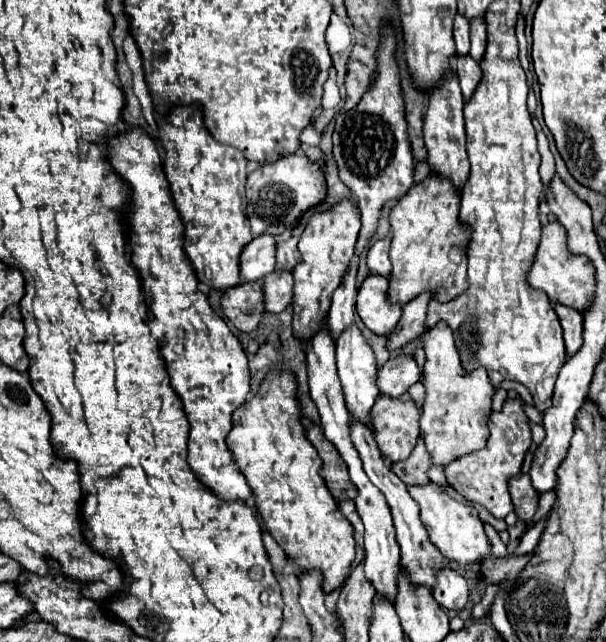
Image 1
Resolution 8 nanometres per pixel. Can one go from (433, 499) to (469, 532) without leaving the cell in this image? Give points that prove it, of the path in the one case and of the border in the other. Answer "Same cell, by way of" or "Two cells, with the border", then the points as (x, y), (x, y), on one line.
Same cell, by way of (449, 519)

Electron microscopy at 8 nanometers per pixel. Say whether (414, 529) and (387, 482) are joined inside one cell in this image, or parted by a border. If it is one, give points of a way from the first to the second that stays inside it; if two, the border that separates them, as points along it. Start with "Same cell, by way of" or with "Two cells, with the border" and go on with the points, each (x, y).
Same cell, by way of (405, 506)

